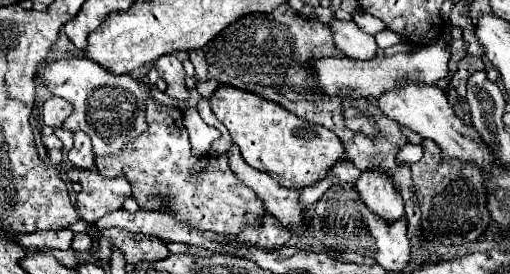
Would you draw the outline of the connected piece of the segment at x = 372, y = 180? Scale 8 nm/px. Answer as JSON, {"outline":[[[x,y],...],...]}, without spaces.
{"outline":[[[378,169],[364,171],[356,181],[356,189],[364,203],[386,221],[396,221],[404,215],[402,195],[396,191],[390,175]]]}

